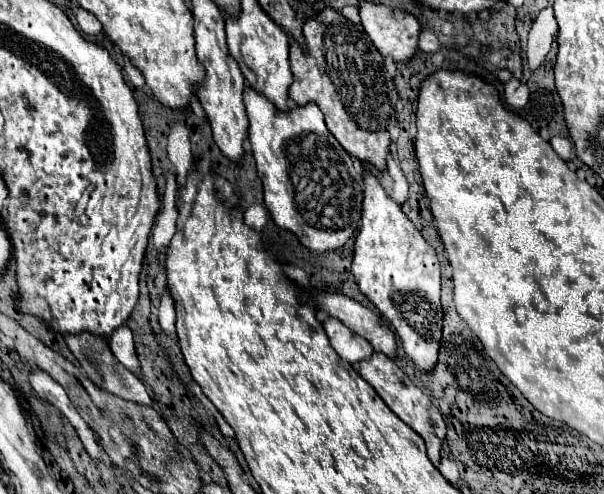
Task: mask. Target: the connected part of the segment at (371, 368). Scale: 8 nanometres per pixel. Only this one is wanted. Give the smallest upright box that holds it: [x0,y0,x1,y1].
[358,352,446,462]

